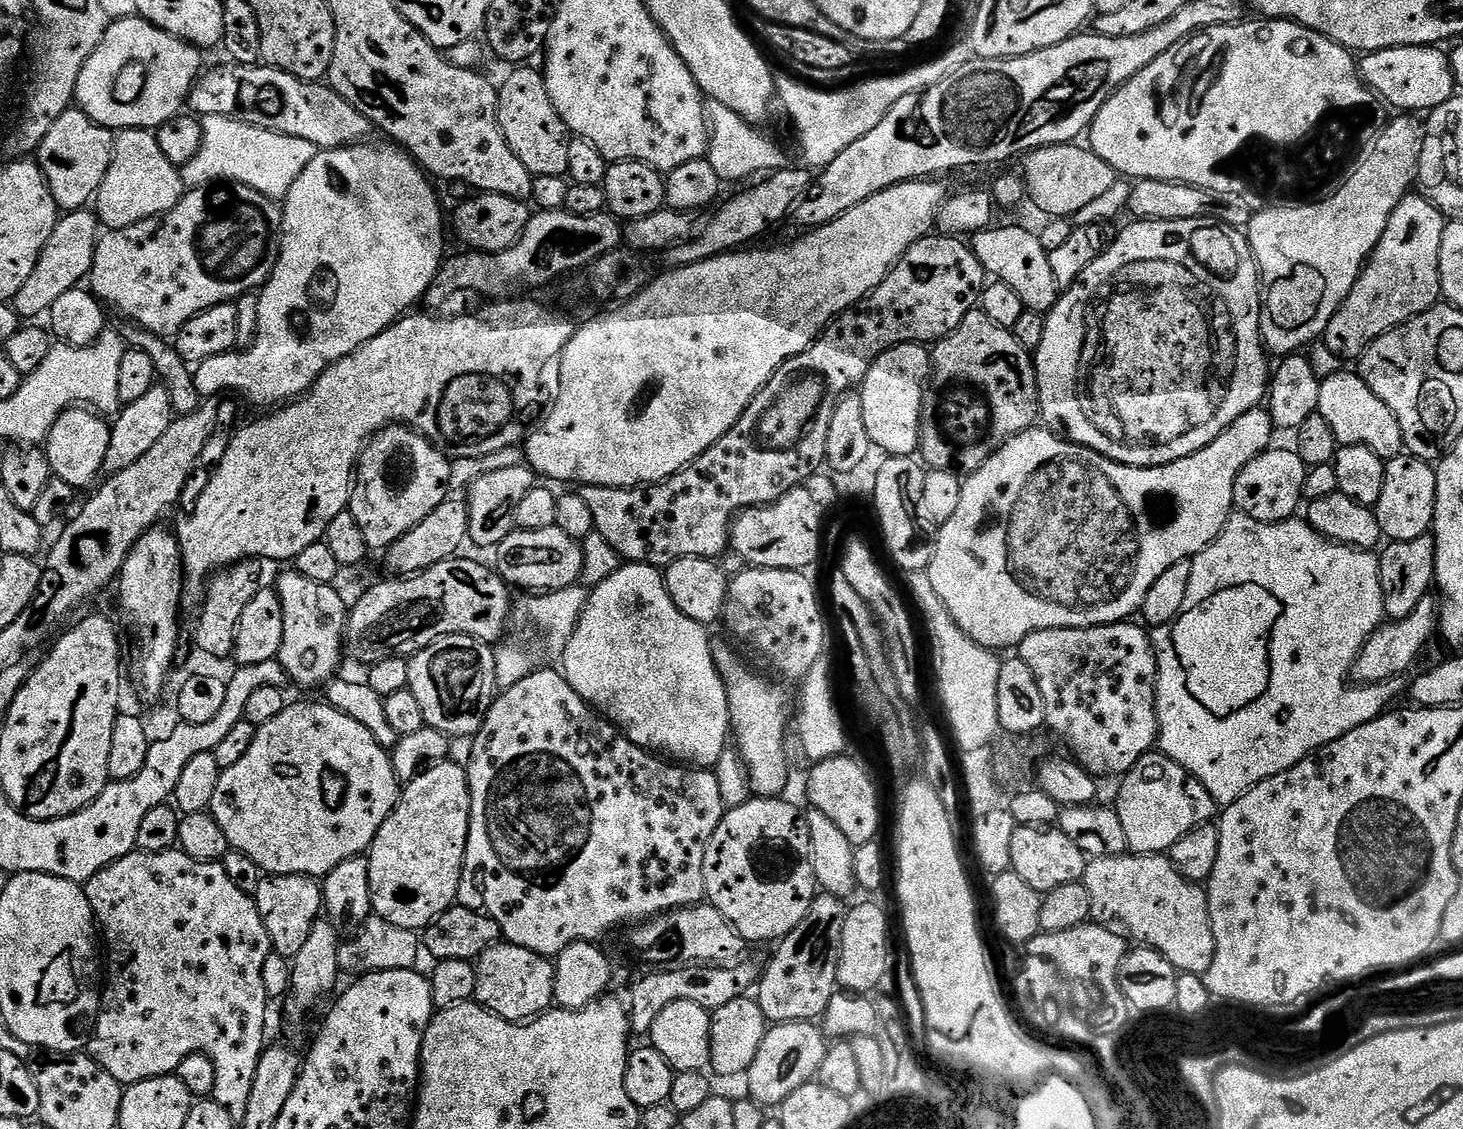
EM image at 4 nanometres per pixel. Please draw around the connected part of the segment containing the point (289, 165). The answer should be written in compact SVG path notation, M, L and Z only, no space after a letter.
M206 116L202 120L200 148L194 154L194 158L190 158L190 162L180 169L180 176L184 179L185 189L201 188L207 184L224 181L245 184L258 190L258 194L280 202L288 195L290 186L294 186L294 182L298 182L298 174L302 174L302 170L306 170L306 166L310 166L317 151L314 145L306 142L306 138L290 138L286 134L271 132L265 128L225 116Z

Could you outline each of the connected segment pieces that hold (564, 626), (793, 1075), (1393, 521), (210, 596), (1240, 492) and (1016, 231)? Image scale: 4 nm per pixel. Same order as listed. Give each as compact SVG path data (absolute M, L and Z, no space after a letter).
M583 586L560 588L556 592L545 592L539 596L532 594L529 600L519 601L518 612L530 623L536 624L540 631L540 644L504 644L495 649L496 653L496 687L503 690L510 686L518 686L522 678L531 672L543 669L547 660L559 661L564 655L566 646L574 634L576 624L582 618L585 606L588 605L589 589Z
M790 1022L769 1027L746 1073L747 1095L761 1106L779 1106L783 1100L790 1098L790 1094L794 1094L794 1090L798 1090L798 1086L806 1086L817 1079L822 1058L828 1049L826 1037L815 1023Z
M1401 454L1384 466L1382 498L1375 509L1380 531L1389 541L1409 540L1429 535L1436 518L1436 470L1429 461Z
M259 559L242 560L211 577L203 593L204 605L201 606L200 617L196 620L196 629L192 632L192 640L198 651L205 652L216 660L224 660L227 656L229 659L235 653L238 622L242 622L246 606L250 606L254 594L258 594L262 587L261 581L259 582L260 567L262 564Z
M1273 446L1250 461L1238 474L1234 482L1233 505L1250 518L1263 524L1291 520L1297 515L1296 507L1302 504L1308 470L1308 465L1302 462L1300 455L1291 447Z
M993 226L977 232L971 237L970 247L972 253L978 258L978 262L984 267L985 273L993 281L1010 286L1018 298L1022 298L1025 309L1030 312L1047 314L1060 298L1061 288L1054 282L1054 270L1050 270L1050 258L1048 252L1042 248L1042 242L1035 231L1028 228L999 228Z

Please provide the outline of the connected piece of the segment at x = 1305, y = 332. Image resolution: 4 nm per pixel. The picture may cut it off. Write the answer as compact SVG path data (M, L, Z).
M1400 114L1389 119L1384 129L1380 131L1379 136L1375 136L1373 140L1369 140L1367 145L1360 149L1355 157L1354 163L1351 165L1352 173L1348 176L1348 181L1337 190L1333 196L1328 196L1325 200L1320 200L1317 204L1288 204L1285 208L1264 208L1260 213L1253 215L1246 225L1246 235L1248 244L1252 247L1252 253L1256 259L1256 265L1260 267L1260 286L1262 289L1262 307L1260 310L1260 335L1264 338L1264 347L1269 353L1275 354L1277 357L1283 358L1304 350L1311 340L1319 341L1324 335L1324 331L1328 328L1330 318L1334 318L1334 314L1342 306L1342 302L1350 294L1350 290L1354 286L1354 282L1360 277L1360 272L1364 269L1368 262L1369 256L1378 246L1378 242L1382 238L1382 234L1386 230L1386 226L1390 222L1390 214L1394 214L1394 210L1398 206L1398 202L1402 202L1404 196L1409 195L1413 191L1412 183L1416 180L1416 171L1420 168L1420 155L1424 152L1424 136L1426 137L1426 128L1423 123L1420 124L1415 115Z

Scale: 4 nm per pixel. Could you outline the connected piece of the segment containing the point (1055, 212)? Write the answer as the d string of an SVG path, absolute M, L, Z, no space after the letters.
M1076 142L1051 144L1048 148L1035 148L1033 152L1027 153L1023 157L1024 172L1022 171L1022 179L1027 199L1033 200L1045 212L1045 217L1071 218L1074 214L1078 214L1078 210L1090 206L1090 202L1102 198L1102 194L1106 194L1106 190L1110 190L1110 186L1114 186L1114 182L1118 178L1118 173L1112 169L1110 162L1098 158L1098 154L1094 154L1091 147L1083 146L1084 148L1079 148L1080 146Z

